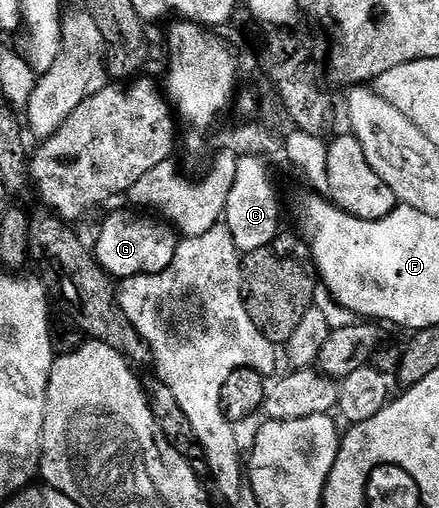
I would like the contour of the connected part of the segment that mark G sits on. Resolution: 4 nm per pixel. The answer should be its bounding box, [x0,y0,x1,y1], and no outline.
[94,211,178,279]

